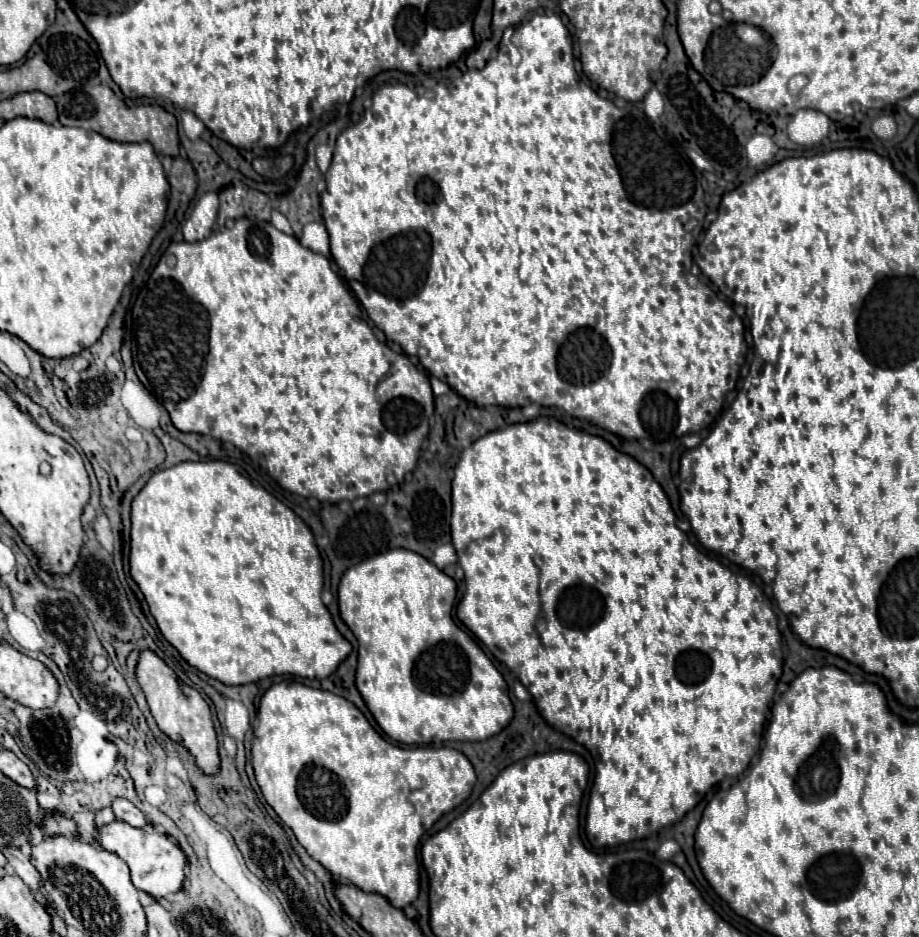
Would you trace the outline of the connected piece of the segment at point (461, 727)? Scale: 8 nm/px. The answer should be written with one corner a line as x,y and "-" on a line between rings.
393,549
383,555
375,555
373,559
365,559
365,563
353,565
341,577
339,611
341,611
343,621
351,627
351,631
355,633
355,637
359,641
359,665
357,665
357,681
355,681
357,689
363,695
363,699
365,699
369,711
373,713
375,721
379,723
379,727
391,739
395,739
399,743
441,745
443,741
485,741
485,739
497,735
501,729
505,729
509,725
509,721
513,719
515,711
513,711
513,703
509,699
509,689
507,689
503,675
497,671
497,667
491,663
491,659
483,653
483,649
477,645
477,641
469,633
459,629
451,617
455,595
457,595
457,583
449,575
445,575
441,569
437,569
429,559
425,559
423,555
409,551
409,549

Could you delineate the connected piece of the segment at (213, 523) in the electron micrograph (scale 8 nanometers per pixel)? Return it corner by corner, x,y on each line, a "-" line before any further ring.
185,461
169,469
161,469
147,485
141,489
141,493
133,499
131,507
131,577
141,587
149,611
157,621
159,631
163,637
181,653
181,657
197,667
199,671
207,673
209,677
225,683
225,685
245,685
255,683
265,677
273,675
297,675
307,679
325,679
329,677
339,663
351,653
351,643
337,631
329,609
321,601
323,591
323,559
317,549
315,537
311,529
305,525
301,517
297,517
285,503
281,503
277,497
267,493
258,483
241,475
237,467
227,461

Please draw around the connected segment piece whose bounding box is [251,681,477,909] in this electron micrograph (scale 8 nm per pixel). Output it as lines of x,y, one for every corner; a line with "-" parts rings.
281,681
271,685
265,695
261,697
259,703
259,713
257,713
257,727
255,727
255,739
253,739
253,747
251,747
251,763
255,769
255,779
263,791
263,797
267,799
267,803
275,809
275,813
283,819
285,825
289,825
297,837
297,841
307,849
307,853
319,861
327,871
331,871
331,875
339,881
351,881
353,885
357,885
363,891
371,891
371,893
379,893
383,897
387,897
391,901
391,905
403,909
407,905
411,905
417,895
419,895
419,861
417,861
417,845
421,835
425,833
425,829
429,829
443,813
455,809
457,805
461,805
469,795
471,789
475,785
475,769
469,763
469,759
465,755
461,755
461,751
451,749
451,747
401,747
401,745
393,745
389,741
385,741
367,721
367,717
345,697
339,697
331,691
323,691
323,689
313,689
307,687
303,683
297,681

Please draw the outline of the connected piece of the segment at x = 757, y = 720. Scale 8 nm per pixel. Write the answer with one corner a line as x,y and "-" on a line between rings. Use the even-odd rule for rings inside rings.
539,417
487,433
461,453
455,467
451,539
467,583
457,607
457,617
521,679
535,697
543,719
585,745
597,761
585,825
587,839
595,849
645,839
657,833
661,827
683,819
713,785
725,777
741,775
759,749
765,711
783,669
777,615
773,607
769,609
769,599
763,589
749,577
733,573
719,559
701,553
675,523
677,517
671,503
647,467
631,455
613,449
603,437
569,429
553,417

